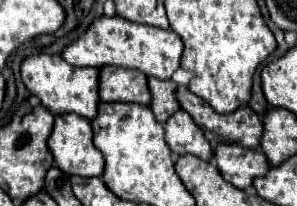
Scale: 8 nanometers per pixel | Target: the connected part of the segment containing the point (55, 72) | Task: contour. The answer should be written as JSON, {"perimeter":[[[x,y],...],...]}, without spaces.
{"perimeter":[[[31,55],[21,63],[21,81],[53,115],[77,113],[93,119],[99,103],[99,71],[95,67],[73,67],[59,55]]]}

